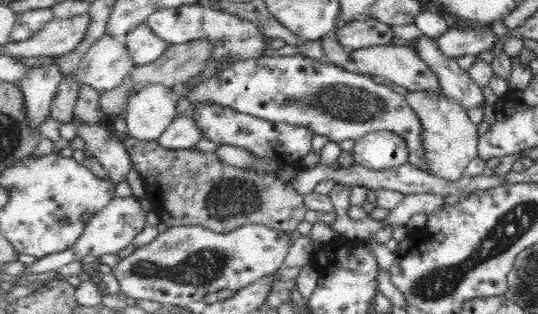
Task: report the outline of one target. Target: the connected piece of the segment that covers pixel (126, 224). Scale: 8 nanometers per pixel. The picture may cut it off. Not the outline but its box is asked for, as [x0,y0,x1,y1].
[24,194,146,275]

